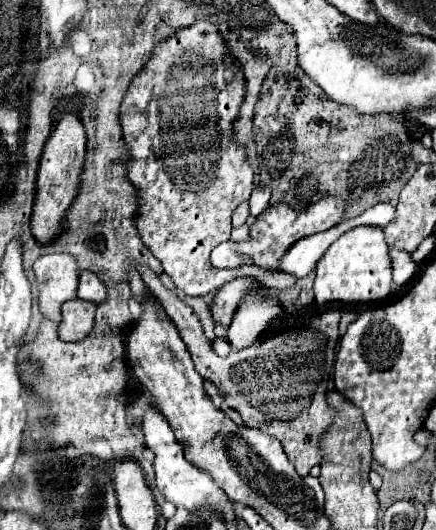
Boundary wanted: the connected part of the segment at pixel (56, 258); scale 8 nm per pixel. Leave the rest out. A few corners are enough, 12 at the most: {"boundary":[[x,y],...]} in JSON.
{"boundary":[[69,254],[35,264],[39,310],[53,322],[77,298],[81,268]]}

